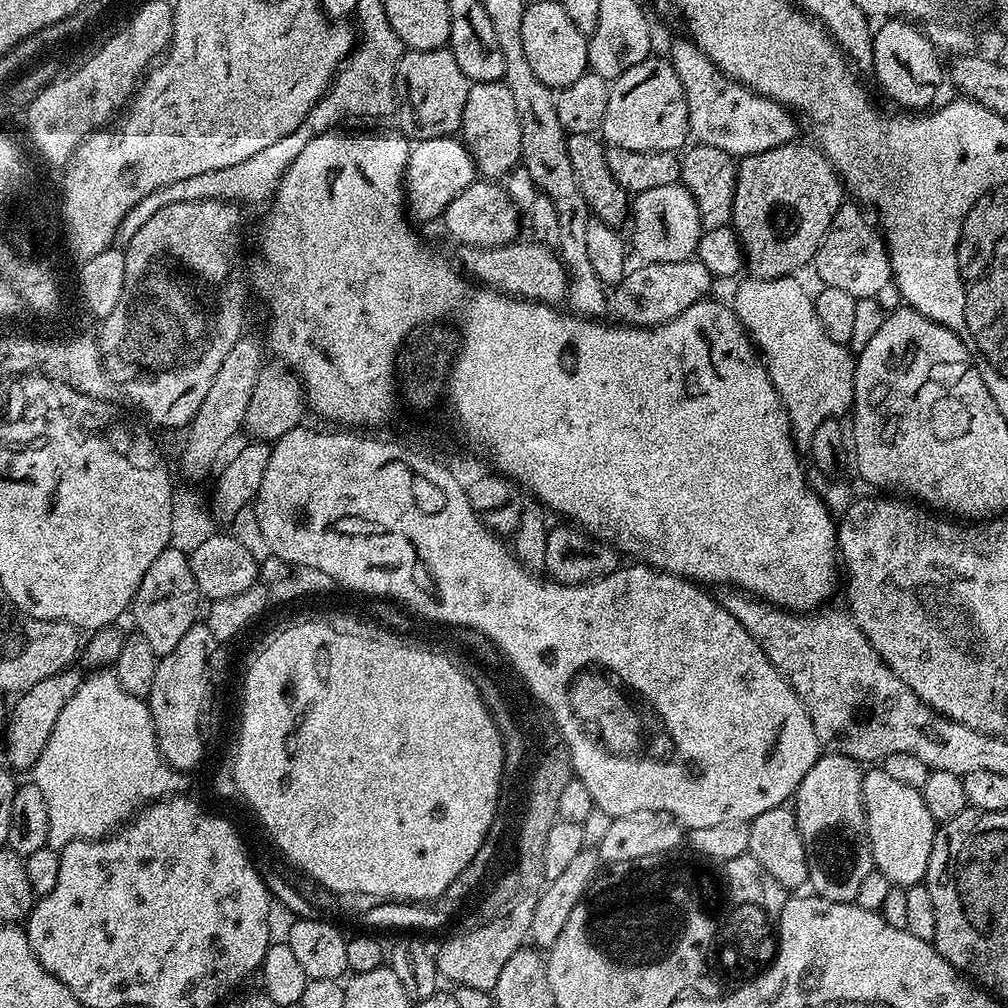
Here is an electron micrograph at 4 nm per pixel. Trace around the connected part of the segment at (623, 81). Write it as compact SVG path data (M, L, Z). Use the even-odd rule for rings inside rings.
M652 54L611 81L606 114L598 132L605 145L631 152L676 152L683 149L684 139L687 141L690 136L688 111L682 82L678 82L671 59L664 57L663 60Z

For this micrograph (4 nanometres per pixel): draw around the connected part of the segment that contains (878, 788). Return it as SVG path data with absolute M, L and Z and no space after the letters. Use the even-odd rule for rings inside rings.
M882 766L869 768L872 769L864 772L862 798L875 871L886 874L893 886L921 883L928 875L930 850L938 822L930 810L926 810L921 789L902 786L902 782L890 778Z

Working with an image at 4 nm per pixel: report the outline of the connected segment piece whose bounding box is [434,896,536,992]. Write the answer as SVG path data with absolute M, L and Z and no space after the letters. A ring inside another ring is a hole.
M527 896L514 902L497 920L476 924L469 932L460 932L457 936L450 937L434 952L441 977L447 983L449 980L452 986L475 986L478 990L492 992L498 982L498 974L502 974L502 966L510 962L519 948L525 947L535 909L536 896Z

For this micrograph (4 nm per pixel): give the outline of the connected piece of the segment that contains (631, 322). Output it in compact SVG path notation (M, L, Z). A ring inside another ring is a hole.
M697 258L683 260L682 262L658 262L657 264L649 264L644 262L639 266L641 268L634 269L635 267L633 267L631 270L625 271L622 282L615 285L615 287L613 287L610 292L610 308L613 313L616 311L615 319L633 328L652 328L655 324L665 324L667 320L673 320L673 318L675 318L678 314L682 314L682 310L686 310L692 304L697 304L699 300L705 299L705 297L711 293L708 291L711 290L712 283L714 283L713 274L706 268L706 266L703 265L703 262Z

